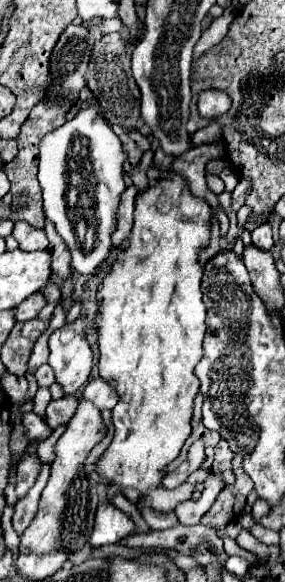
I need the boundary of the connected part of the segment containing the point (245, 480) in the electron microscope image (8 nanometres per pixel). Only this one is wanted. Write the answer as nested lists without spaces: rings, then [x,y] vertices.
[[[239,456],[233,458],[233,472],[237,476],[235,486],[225,486],[221,490],[211,510],[203,516],[205,526],[211,526],[211,528],[225,526],[233,518],[239,518],[241,510],[245,508],[245,500],[247,500],[247,494],[253,490],[253,482],[243,470],[243,458]]]

